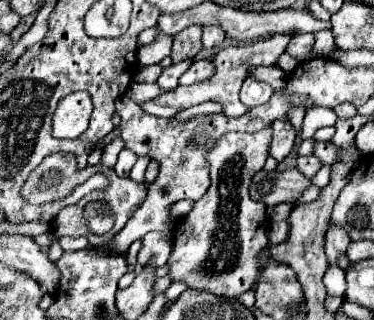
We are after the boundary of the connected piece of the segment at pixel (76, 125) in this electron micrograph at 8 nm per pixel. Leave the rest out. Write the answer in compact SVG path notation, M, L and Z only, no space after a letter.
M84 91L62 97L52 117L52 135L58 139L76 139L86 131L92 110L91 97Z

